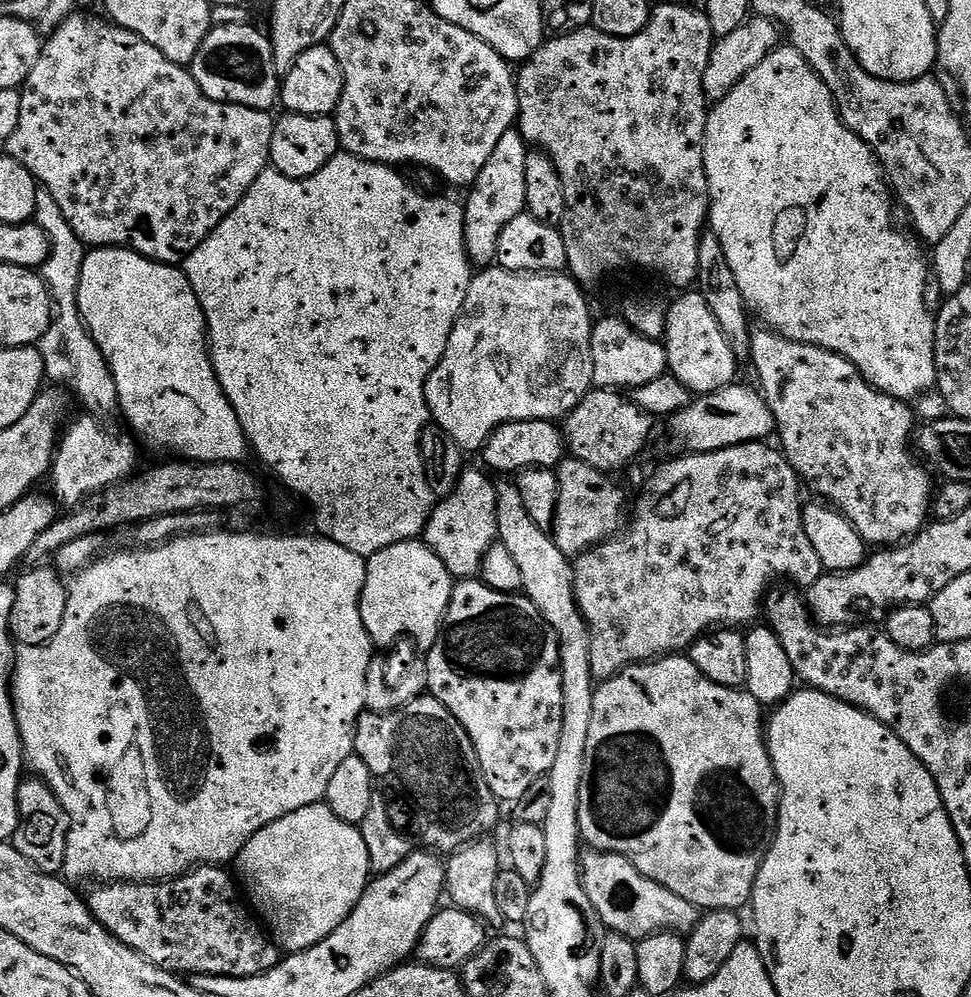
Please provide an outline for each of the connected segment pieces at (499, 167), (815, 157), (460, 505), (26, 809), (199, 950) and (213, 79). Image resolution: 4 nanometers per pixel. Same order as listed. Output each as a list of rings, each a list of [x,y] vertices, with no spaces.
[[[519,131],[502,134],[498,146],[494,146],[494,154],[490,154],[486,166],[482,166],[482,174],[478,174],[467,193],[468,200],[463,201],[464,241],[473,265],[491,265],[498,254],[498,238],[502,238],[506,222],[514,222],[514,218],[525,215],[526,158],[529,151],[530,145],[520,137]]]
[[[777,46],[766,58],[762,58],[762,62],[758,62],[758,66],[754,66],[754,70],[750,70],[750,74],[746,74],[746,78],[736,83],[734,90],[730,90],[726,98],[715,101],[714,107],[708,113],[708,125],[704,131],[704,169],[708,179],[710,230],[722,244],[722,250],[726,252],[726,262],[730,262],[730,270],[734,270],[738,290],[742,290],[744,307],[753,317],[760,316],[764,323],[761,325],[767,331],[777,332],[779,336],[785,336],[794,342],[825,348],[828,352],[846,358],[863,374],[868,383],[895,400],[912,402],[915,396],[936,388],[936,317],[931,311],[928,313],[928,304],[924,301],[925,249],[915,235],[907,236],[902,229],[892,225],[894,196],[887,179],[882,175],[880,161],[876,159],[872,147],[845,126],[826,82],[822,82],[822,78],[814,74],[814,70],[806,62],[806,58],[798,54],[798,50],[791,46]]]
[[[472,466],[465,467],[458,486],[433,507],[427,526],[422,533],[427,544],[446,566],[454,578],[472,578],[482,566],[482,558],[490,546],[497,543],[496,534],[496,487],[487,471],[479,472]]]
[[[39,778],[21,779],[18,790],[18,806],[20,807],[20,825],[11,838],[11,844],[29,862],[34,862],[38,870],[55,876],[63,873],[66,862],[66,842],[68,841],[68,825],[70,823],[62,802],[54,794],[54,790]]]
[[[197,866],[171,880],[104,882],[93,887],[96,889],[92,893],[87,893],[88,908],[96,921],[114,934],[114,938],[118,938],[118,942],[130,946],[130,950],[142,954],[142,958],[154,966],[165,968],[167,972],[187,974],[189,977],[214,974],[234,978],[268,972],[282,959],[281,949],[254,915],[253,909],[242,899],[233,873],[224,871],[228,870],[220,866]]]
[[[252,24],[213,27],[202,46],[198,46],[190,71],[202,94],[223,104],[237,104],[271,113],[280,99],[282,80],[274,66],[272,41]]]

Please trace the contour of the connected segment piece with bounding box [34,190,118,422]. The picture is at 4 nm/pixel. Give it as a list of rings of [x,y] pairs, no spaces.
[[[40,190],[37,194],[34,222],[45,231],[49,238],[49,254],[42,267],[42,275],[48,292],[52,295],[52,325],[46,330],[38,345],[42,354],[44,370],[49,381],[69,384],[77,398],[84,403],[83,411],[101,422],[112,422],[118,416],[116,383],[108,365],[108,359],[98,350],[92,336],[84,328],[84,320],[78,310],[78,278],[82,278],[82,262],[86,255],[86,245],[66,222],[58,202],[52,195]]]

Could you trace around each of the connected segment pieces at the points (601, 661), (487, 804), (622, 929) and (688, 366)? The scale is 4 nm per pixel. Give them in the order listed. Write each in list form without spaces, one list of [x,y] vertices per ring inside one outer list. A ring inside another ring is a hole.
[[[768,442],[754,444],[739,444],[713,452],[693,452],[680,454],[677,460],[664,464],[648,480],[648,485],[640,492],[636,500],[636,513],[631,513],[630,523],[615,536],[608,537],[602,544],[591,548],[575,557],[572,570],[572,582],[576,591],[576,601],[588,623],[588,638],[590,640],[590,666],[592,675],[597,681],[603,682],[612,676],[617,676],[629,664],[643,664],[661,656],[683,653],[691,649],[692,643],[705,634],[719,629],[721,626],[751,625],[756,615],[761,615],[762,605],[766,600],[766,593],[773,587],[774,582],[791,582],[801,589],[807,590],[820,576],[825,575],[822,562],[814,551],[810,538],[806,538],[804,529],[804,509],[800,500],[802,481],[796,471],[790,466],[783,451]]]
[[[430,694],[395,710],[365,711],[356,723],[354,752],[370,766],[373,777],[400,783],[412,803],[411,835],[417,841],[424,840],[425,849],[451,854],[485,834],[492,834],[488,832],[494,831],[500,820],[501,805],[490,786],[486,786],[478,754],[458,718]]]
[[[585,851],[580,857],[580,877],[586,898],[590,898],[590,906],[594,906],[601,925],[609,933],[639,942],[658,932],[687,934],[694,931],[700,921],[701,909],[693,901],[678,898],[674,890],[666,890],[666,886],[646,878],[624,856],[616,856],[613,852]]]
[[[688,290],[677,296],[680,297],[672,305],[667,305],[664,317],[662,343],[668,359],[668,372],[674,378],[678,378],[678,382],[685,384],[693,394],[716,392],[737,379],[738,362],[734,358],[722,330],[718,330],[718,322],[714,322],[714,314],[710,314],[710,306],[706,306],[706,298],[702,298],[700,291]]]

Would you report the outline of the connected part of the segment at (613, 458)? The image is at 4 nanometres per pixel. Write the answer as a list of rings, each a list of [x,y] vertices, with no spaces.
[[[593,390],[585,394],[582,402],[568,413],[562,424],[566,448],[575,459],[594,466],[599,472],[616,474],[619,468],[632,464],[644,452],[648,439],[652,436],[653,417],[643,412],[637,404],[633,404],[627,395],[616,390]]]

